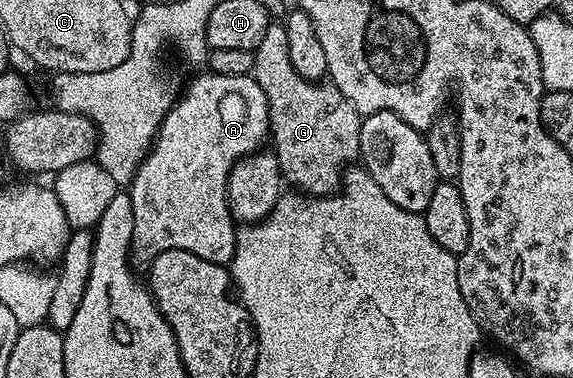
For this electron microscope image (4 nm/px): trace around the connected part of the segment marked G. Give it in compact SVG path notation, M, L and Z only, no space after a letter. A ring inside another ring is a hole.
M270 24L266 28L266 36L262 36L262 44L258 44L252 56L252 72L251 77L256 79L258 88L262 88L262 92L266 92L266 100L268 101L268 128L270 131L270 146L276 155L278 164L280 165L280 177L285 183L288 182L289 187L299 188L308 196L323 196L326 194L335 194L342 185L344 171L349 169L350 164L355 163L360 158L360 124L362 115L354 108L354 104L350 104L350 100L346 100L346 96L342 96L342 92L338 92L338 88L332 85L331 81L321 80L319 82L311 82L302 76L298 76L298 72L294 72L294 68L290 64L290 48L286 48L286 32L283 25Z

